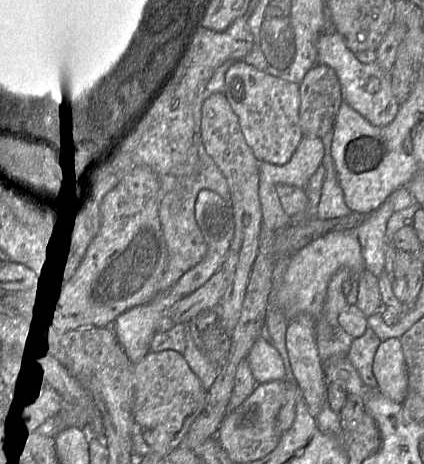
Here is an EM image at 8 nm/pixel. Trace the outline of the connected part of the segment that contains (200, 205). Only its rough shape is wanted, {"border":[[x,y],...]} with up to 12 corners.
{"border":[[211,190],[196,199],[204,258],[169,290],[181,297],[225,262],[235,230],[230,201]]}

